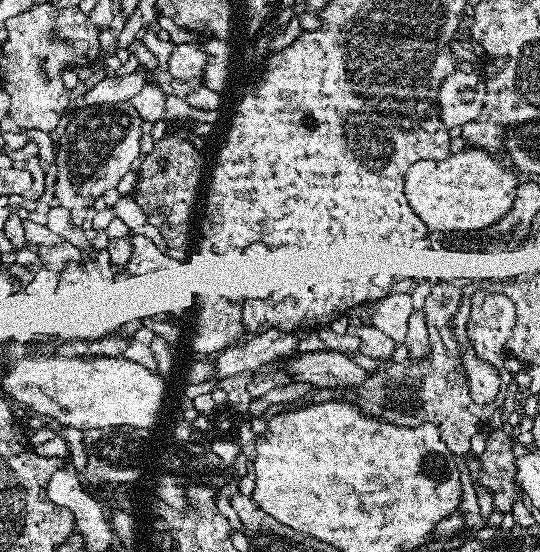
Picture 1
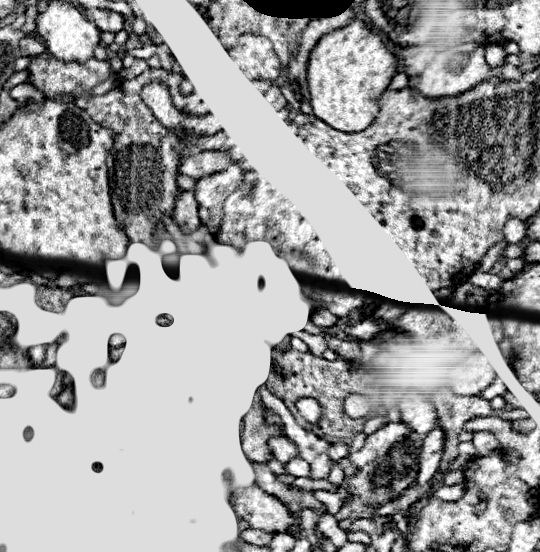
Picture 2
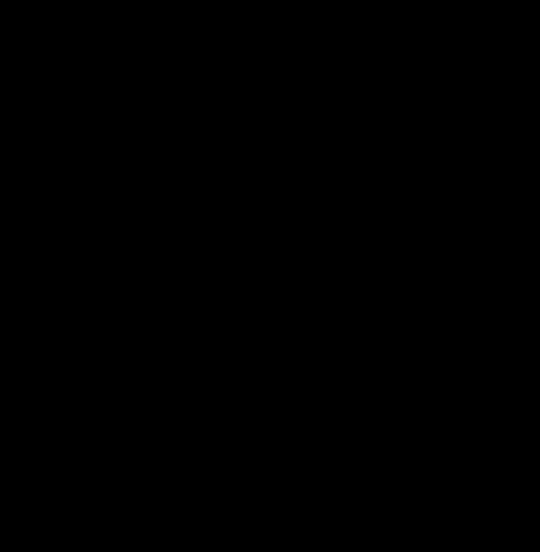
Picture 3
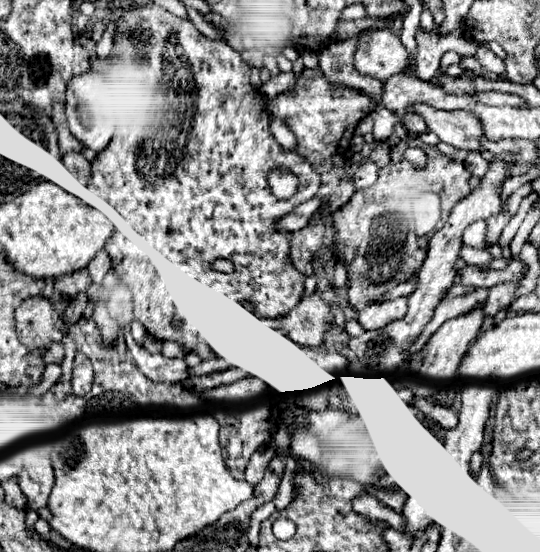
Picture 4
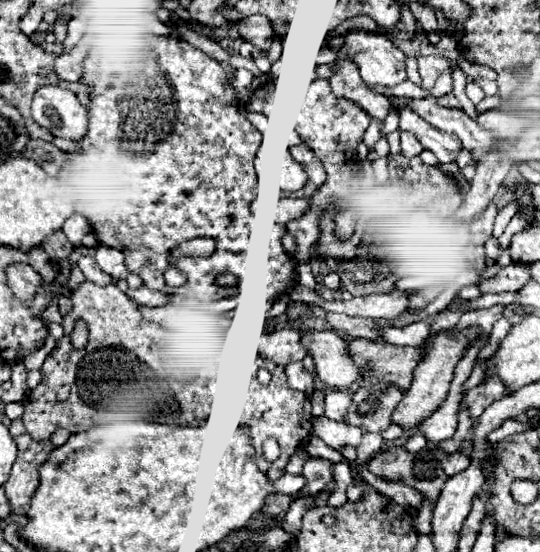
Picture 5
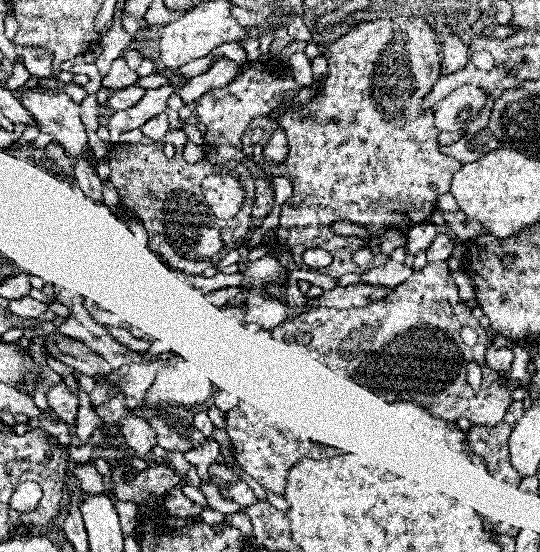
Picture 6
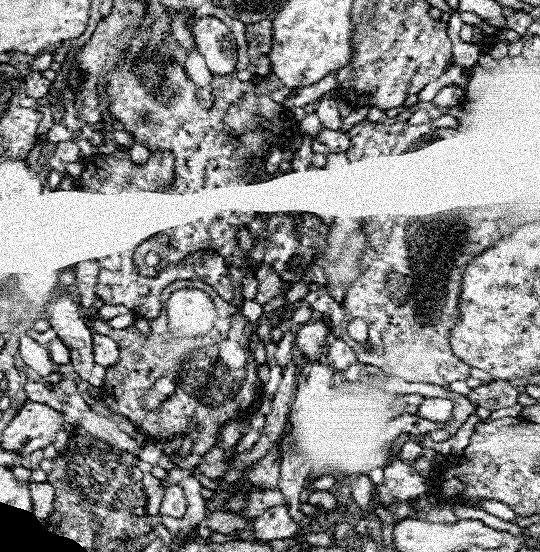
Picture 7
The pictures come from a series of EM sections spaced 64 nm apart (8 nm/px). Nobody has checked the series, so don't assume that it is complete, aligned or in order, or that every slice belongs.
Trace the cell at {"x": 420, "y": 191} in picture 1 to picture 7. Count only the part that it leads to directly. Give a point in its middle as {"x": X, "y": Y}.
{"x": 313, "y": 32}

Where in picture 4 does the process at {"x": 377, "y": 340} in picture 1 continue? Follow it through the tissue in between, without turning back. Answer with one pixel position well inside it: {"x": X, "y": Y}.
{"x": 157, "y": 368}

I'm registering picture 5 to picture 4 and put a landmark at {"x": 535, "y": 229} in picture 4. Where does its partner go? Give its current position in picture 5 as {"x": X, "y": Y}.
{"x": 522, "y": 239}

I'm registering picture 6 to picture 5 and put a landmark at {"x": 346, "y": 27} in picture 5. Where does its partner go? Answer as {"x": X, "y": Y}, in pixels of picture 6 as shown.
{"x": 220, "y": 7}

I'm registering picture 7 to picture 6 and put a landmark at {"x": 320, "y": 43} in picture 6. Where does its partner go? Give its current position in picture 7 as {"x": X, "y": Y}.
{"x": 93, "y": 125}

